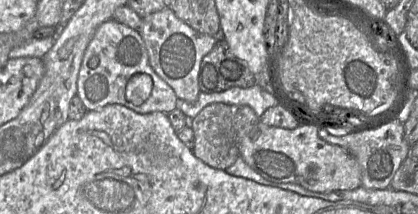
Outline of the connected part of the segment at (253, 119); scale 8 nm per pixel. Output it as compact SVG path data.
M211 103L193 118L193 154L210 167L225 170L240 156L242 139L257 125L259 117L247 105Z

